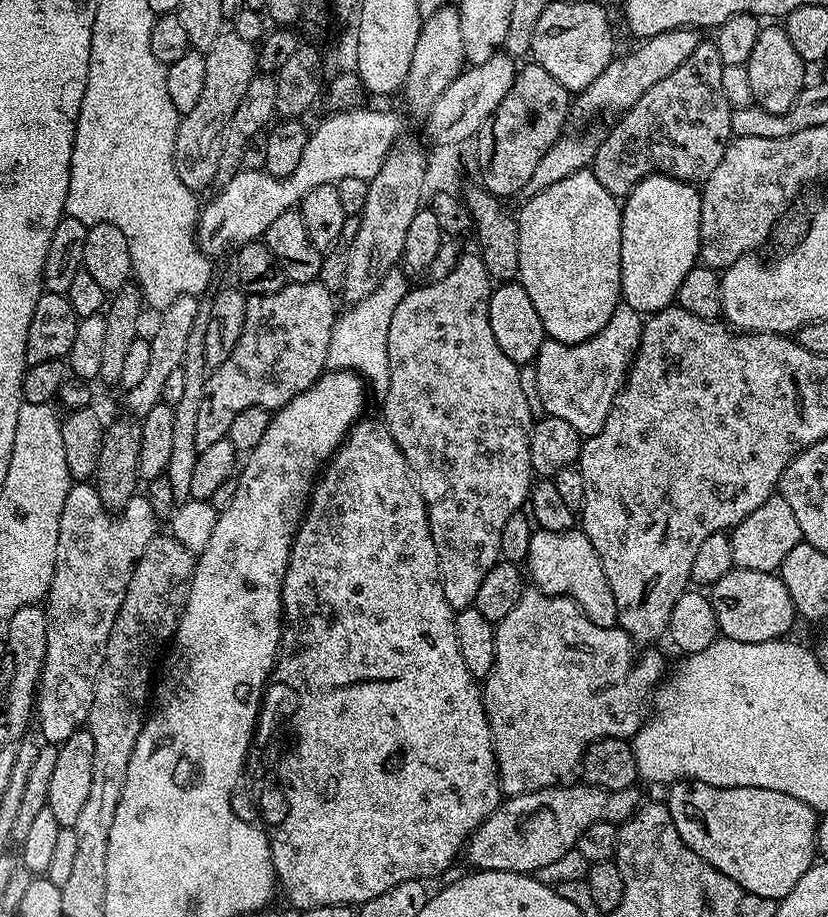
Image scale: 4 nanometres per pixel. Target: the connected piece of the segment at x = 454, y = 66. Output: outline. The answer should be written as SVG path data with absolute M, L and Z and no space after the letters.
M445 6L423 21L414 45L409 73L405 76L402 95L408 99L414 111L426 114L434 102L438 102L442 90L446 90L446 86L450 86L450 82L454 82L454 78L458 78L465 67L459 14L455 7Z

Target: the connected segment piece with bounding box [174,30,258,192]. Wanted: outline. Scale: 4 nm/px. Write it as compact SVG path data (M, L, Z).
M225 30L221 32L218 38L214 38L214 46L210 46L204 52L206 83L202 86L202 94L198 97L198 103L195 104L194 110L181 115L178 134L175 136L175 169L182 180L182 184L192 191L202 192L202 189L215 183L222 146L224 145L225 128L230 126L230 118L234 118L234 109L238 106L238 102L242 102L242 98L246 94L246 86L250 86L250 82L258 74L256 67L257 51L256 44L238 38L238 34L234 31Z

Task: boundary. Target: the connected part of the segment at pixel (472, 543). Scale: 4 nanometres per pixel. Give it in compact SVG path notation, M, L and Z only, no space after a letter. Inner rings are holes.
M461 255L446 278L425 283L421 288L413 287L409 290L402 298L402 302L398 302L398 306L394 310L394 318L390 318L390 334L388 335L390 390L386 390L386 398L382 401L382 408L384 408L382 420L387 424L388 433L394 438L398 450L402 450L408 468L422 494L424 505L428 507L430 534L434 538L434 546L438 550L442 590L446 594L446 602L450 602L453 610L459 610L475 605L478 586L482 586L482 578L486 578L486 574L490 574L490 570L501 559L500 535L502 526L506 526L506 518L510 518L510 514L521 511L529 503L534 473L530 466L528 434L534 423L534 417L526 402L526 394L522 394L520 368L510 358L506 358L506 354L502 354L502 349L498 347L498 342L494 342L494 330L490 330L490 318L488 317L488 303L494 281L489 276L480 255Z

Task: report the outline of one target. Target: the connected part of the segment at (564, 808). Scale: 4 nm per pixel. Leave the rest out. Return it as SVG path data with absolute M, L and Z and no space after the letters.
M569 782L555 788L509 796L468 837L466 857L472 863L471 867L481 872L535 874L575 849L586 826L594 826L594 822L619 826L630 819L642 803L642 797L636 791L635 787L606 790L583 782Z

